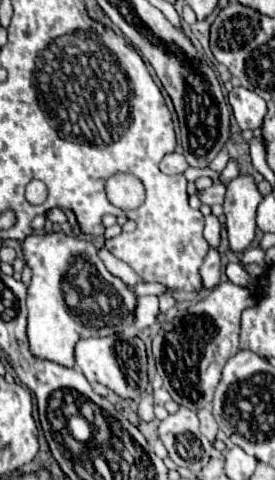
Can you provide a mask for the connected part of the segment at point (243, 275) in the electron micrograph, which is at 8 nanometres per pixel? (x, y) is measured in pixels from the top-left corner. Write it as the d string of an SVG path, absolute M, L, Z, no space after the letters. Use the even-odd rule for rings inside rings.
M228 263L226 265L226 275L232 283L240 287L250 287L250 275L242 263Z

